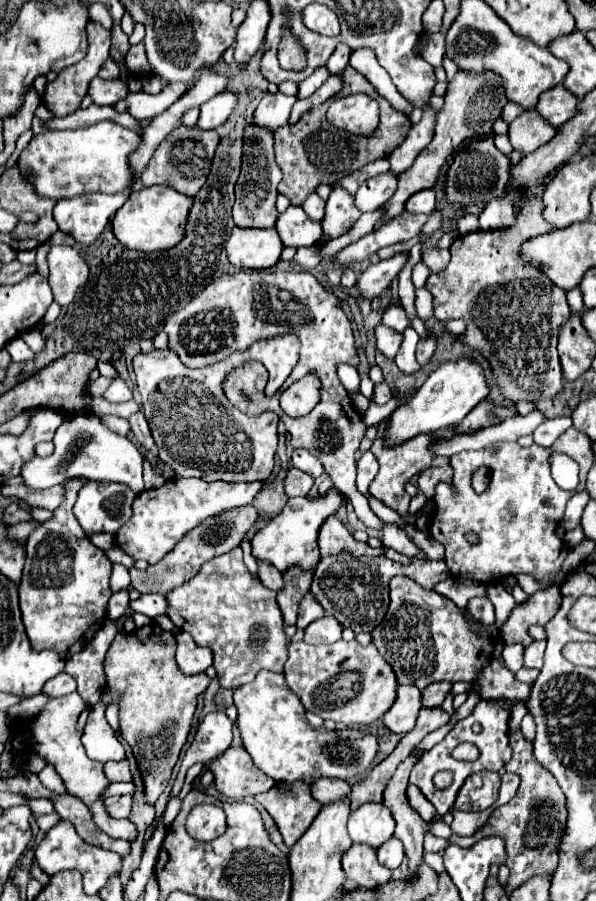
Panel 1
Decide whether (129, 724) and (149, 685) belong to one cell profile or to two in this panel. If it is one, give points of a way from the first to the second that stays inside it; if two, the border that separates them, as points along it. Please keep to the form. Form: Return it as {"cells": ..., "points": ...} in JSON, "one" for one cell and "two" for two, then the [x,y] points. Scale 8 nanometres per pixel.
{"cells":"one","points":[[135,704]]}

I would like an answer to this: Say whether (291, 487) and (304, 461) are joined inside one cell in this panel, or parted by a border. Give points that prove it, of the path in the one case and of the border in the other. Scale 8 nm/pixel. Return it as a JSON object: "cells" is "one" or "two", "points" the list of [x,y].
{"cells":"two","points":[[291,467],[297,468],[298,470],[301,470],[302,472],[305,472],[306,474],[313,476],[316,480]]}

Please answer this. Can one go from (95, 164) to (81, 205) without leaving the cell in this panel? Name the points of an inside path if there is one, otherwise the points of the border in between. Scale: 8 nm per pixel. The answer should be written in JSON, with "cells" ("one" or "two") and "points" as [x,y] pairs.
{"cells":"two","points":[[57,201],[61,199],[72,199],[76,196],[88,195],[92,192],[116,193],[119,192],[121,189],[124,189],[126,186],[134,184]]}

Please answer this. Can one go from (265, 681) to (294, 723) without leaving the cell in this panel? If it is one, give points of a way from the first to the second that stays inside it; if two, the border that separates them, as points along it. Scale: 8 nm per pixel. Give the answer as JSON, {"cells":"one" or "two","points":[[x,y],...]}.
{"cells":"one","points":[[273,715]]}

